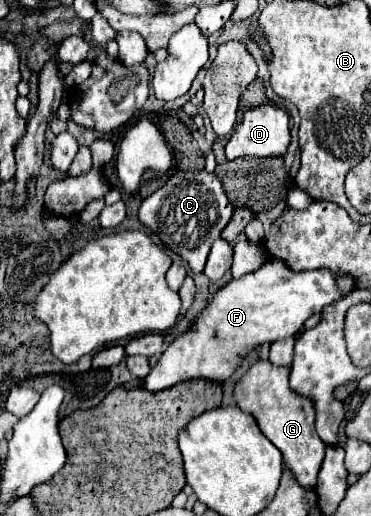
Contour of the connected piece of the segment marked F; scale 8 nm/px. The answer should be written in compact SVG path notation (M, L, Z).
M269 259L257 271L243 275L241 279L231 279L229 283L219 287L213 301L207 303L207 307L197 313L193 325L185 333L177 335L173 339L173 343L165 349L165 353L161 355L157 365L151 367L149 375L145 377L145 389L161 391L161 389L169 389L181 381L199 379L199 377L209 379L209 381L225 381L233 375L233 371L241 365L241 361L253 349L257 349L263 343L273 343L277 339L297 335L303 329L303 323L313 313L319 313L327 303L333 303L335 299L339 299L341 295L351 293L351 291L353 291L353 279L349 279L349 277L335 279L335 275L325 269L295 273L289 267L285 267L281 261Z

